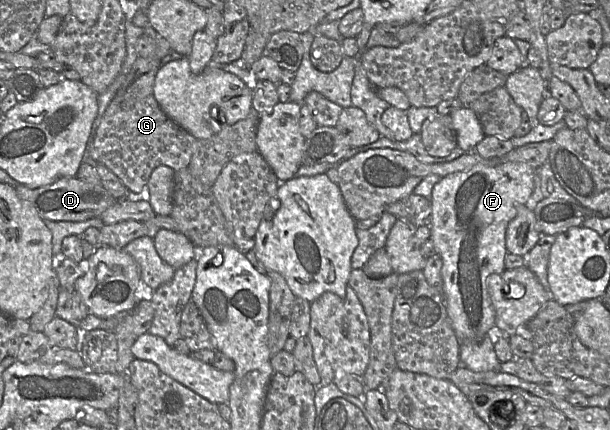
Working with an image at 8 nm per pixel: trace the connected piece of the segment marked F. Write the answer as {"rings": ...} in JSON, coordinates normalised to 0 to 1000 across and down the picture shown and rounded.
{"rings":[[[813,377],[728,409],[708,440],[705,553],[725,602],[730,714],[754,795],[785,793],[811,760],[798,647],[828,628],[831,526],[846,505],[851,479],[864,474],[875,423],[877,393],[870,386]]]}

